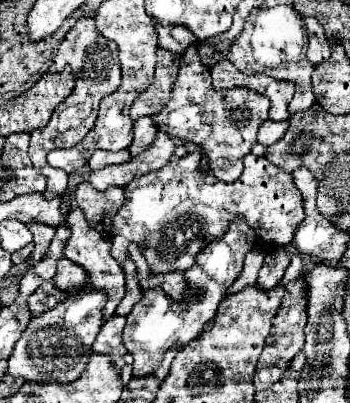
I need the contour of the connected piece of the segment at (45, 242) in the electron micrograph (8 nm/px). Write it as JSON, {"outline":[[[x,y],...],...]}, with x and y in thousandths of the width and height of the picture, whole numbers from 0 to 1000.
{"outline":[[[83,558],[83,568],[94,578],[100,618],[94,618],[89,638],[71,648],[77,653],[77,667],[89,667],[100,653],[111,653],[129,638],[134,618],[140,618],[140,603],[146,603],[146,593],[157,583],[157,568],[151,563],[134,563],[134,558]]]}

